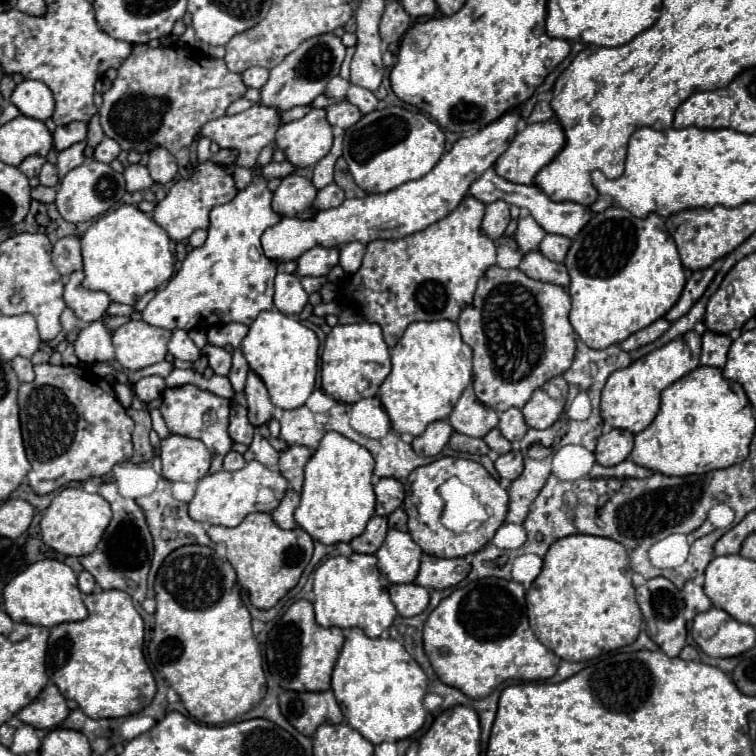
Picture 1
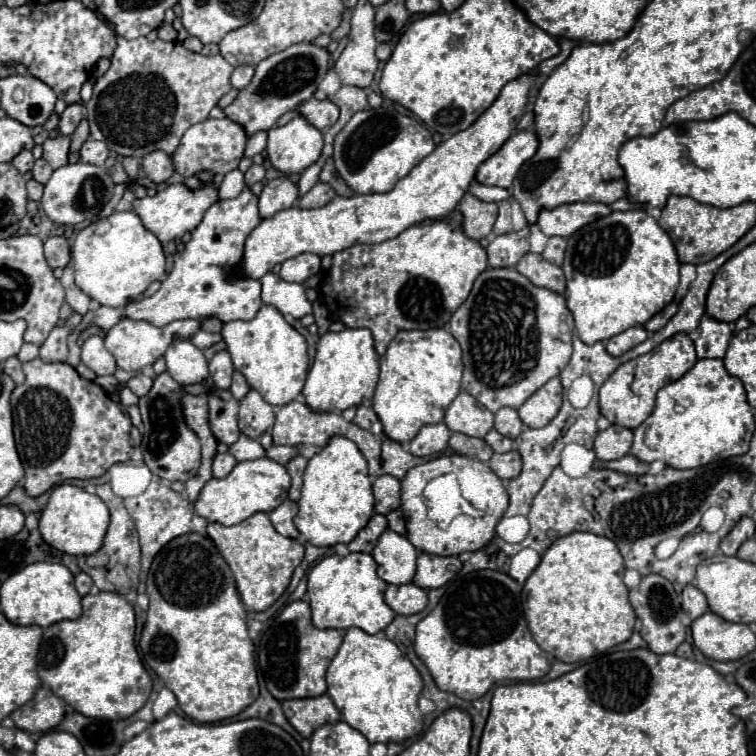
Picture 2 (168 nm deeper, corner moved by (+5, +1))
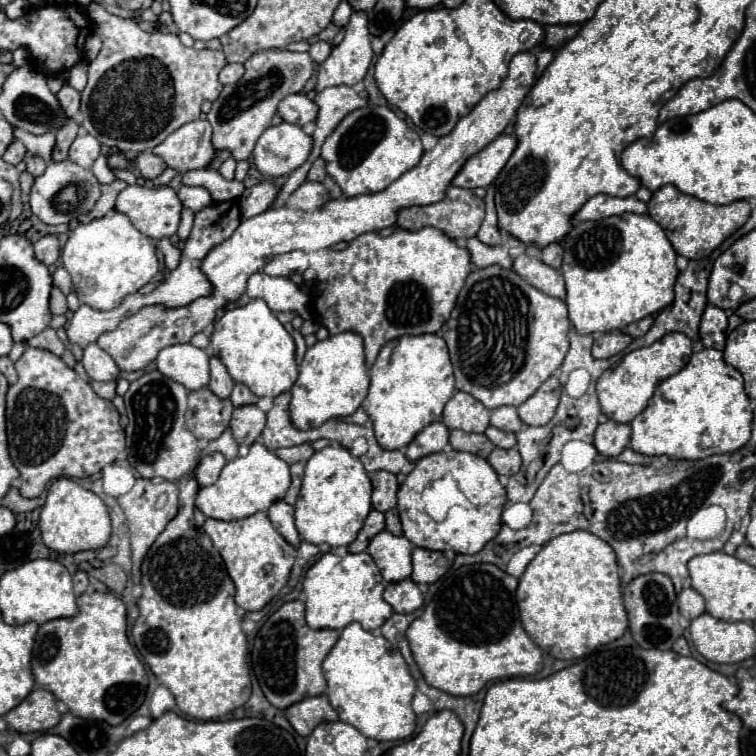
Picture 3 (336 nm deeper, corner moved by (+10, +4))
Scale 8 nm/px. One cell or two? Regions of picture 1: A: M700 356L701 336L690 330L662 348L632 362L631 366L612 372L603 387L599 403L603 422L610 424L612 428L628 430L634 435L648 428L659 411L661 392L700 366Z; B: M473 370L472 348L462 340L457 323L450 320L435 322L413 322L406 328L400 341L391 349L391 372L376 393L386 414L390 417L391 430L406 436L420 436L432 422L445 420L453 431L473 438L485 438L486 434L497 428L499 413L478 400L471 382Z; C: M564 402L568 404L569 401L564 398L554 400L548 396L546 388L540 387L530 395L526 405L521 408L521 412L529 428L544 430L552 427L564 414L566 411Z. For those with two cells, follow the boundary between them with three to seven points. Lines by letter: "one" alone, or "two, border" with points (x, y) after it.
A: one
B: two, border (470, 384), (463, 390), (455, 402), (447, 419)
C: one

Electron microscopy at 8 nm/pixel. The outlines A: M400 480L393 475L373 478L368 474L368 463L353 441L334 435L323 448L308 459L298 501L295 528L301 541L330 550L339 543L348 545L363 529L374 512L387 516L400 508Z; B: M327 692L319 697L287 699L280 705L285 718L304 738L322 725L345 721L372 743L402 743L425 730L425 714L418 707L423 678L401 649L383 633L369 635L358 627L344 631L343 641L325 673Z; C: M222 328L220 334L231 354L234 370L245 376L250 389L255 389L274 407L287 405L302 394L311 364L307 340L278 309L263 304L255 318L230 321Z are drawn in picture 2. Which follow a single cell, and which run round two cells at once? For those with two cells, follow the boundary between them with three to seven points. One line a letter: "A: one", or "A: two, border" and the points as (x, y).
A: two, border (373, 479), (371, 490), (374, 499), (374, 511)
B: two, border (327, 692), (334, 706), (342, 719)
C: one

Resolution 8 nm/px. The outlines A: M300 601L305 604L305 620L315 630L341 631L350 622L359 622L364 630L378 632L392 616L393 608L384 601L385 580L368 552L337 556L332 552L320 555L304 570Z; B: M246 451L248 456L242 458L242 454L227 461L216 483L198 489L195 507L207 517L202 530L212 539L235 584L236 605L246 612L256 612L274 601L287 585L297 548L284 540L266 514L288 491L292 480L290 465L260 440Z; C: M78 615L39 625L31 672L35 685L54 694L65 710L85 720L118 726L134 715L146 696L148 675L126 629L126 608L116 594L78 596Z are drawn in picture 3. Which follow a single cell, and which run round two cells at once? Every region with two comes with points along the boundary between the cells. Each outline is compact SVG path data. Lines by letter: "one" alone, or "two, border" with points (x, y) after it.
A: one
B: two, border (265, 511), (256, 511), (245, 517), (231, 520), (207, 518)
C: one

